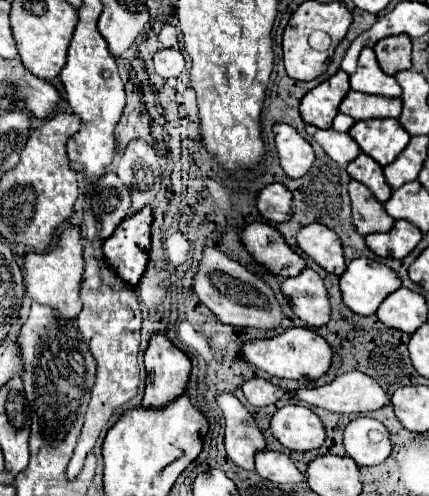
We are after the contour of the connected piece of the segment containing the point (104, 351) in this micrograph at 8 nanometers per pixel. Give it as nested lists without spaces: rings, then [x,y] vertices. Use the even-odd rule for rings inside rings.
[[[85,208],[85,226],[87,236],[83,240],[83,260],[85,260],[85,272],[83,272],[83,284],[81,284],[81,302],[83,310],[77,316],[75,324],[79,334],[83,336],[83,342],[89,344],[91,354],[97,362],[97,380],[91,392],[91,400],[85,414],[85,424],[81,430],[81,436],[77,440],[75,454],[67,466],[67,478],[73,480],[83,468],[83,462],[87,454],[93,450],[103,426],[111,418],[111,414],[127,404],[131,398],[137,396],[139,388],[139,366],[137,366],[137,354],[139,354],[139,332],[141,332],[141,310],[137,302],[137,294],[133,288],[125,286],[115,272],[103,262],[101,254],[101,240],[99,240],[99,222],[95,220],[93,212]]]

